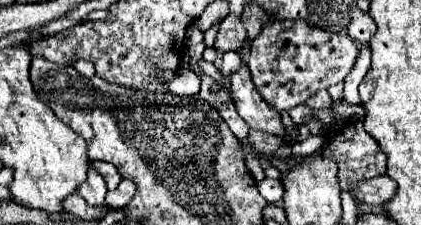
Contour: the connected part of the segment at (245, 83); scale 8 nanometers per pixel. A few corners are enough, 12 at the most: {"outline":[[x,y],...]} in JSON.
{"outline":[[251,40],[237,54],[241,66],[231,74],[231,98],[251,130],[283,136],[279,112],[255,92],[247,68]]}

